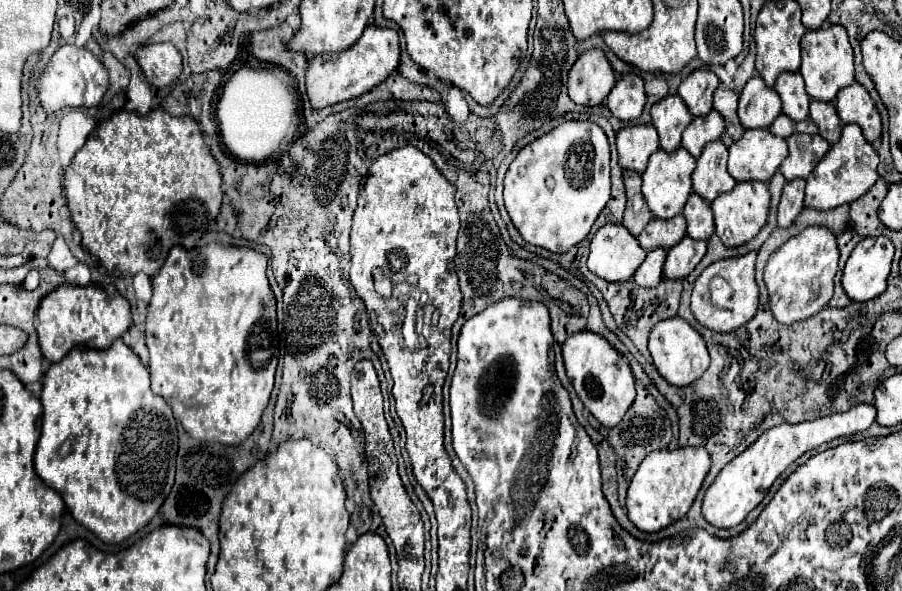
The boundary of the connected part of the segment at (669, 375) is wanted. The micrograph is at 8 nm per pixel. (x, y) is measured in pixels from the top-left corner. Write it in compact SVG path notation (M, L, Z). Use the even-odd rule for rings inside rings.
M667 318L653 326L649 336L649 352L659 374L673 386L689 386L709 368L709 352L703 338L695 328L691 328L683 318Z

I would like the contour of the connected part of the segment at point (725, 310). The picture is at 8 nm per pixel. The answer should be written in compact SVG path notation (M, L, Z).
M749 252L737 258L717 260L697 276L691 294L691 312L703 326L715 332L731 332L755 316L759 302L759 288L755 284L755 256L757 252Z

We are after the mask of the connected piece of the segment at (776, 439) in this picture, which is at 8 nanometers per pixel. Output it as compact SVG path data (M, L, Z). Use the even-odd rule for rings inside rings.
M857 404L847 412L823 416L817 420L803 420L799 424L779 424L775 428L765 430L755 444L751 444L745 452L735 456L715 478L715 482L707 488L703 496L703 518L717 528L731 528L745 520L745 516L763 500L763 494L769 486L781 476L781 472L803 456L807 450L827 444L835 438L851 436L867 430L875 422L875 408L871 404Z

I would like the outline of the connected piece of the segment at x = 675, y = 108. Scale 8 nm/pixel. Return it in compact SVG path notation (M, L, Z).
M673 94L673 96L661 98L659 102L653 104L651 118L653 118L653 126L659 132L661 148L667 152L673 152L679 148L681 134L693 116L691 116L689 108L685 106L685 102L681 100L681 96Z

